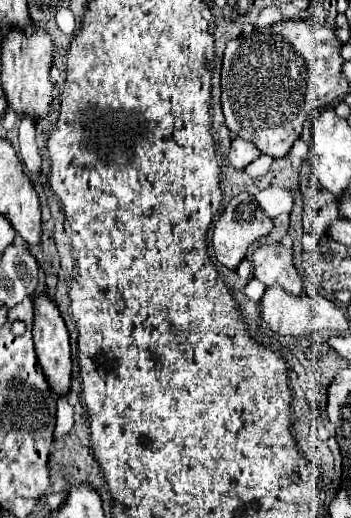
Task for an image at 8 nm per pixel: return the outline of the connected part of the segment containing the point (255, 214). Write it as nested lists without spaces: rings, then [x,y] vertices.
[[[238,194],[230,200],[230,204],[226,206],[224,214],[220,216],[220,220],[214,226],[214,234],[212,234],[212,248],[216,254],[216,260],[220,264],[224,264],[226,268],[236,268],[240,264],[240,260],[246,256],[246,250],[252,242],[260,240],[262,236],[270,234],[270,230],[274,228],[272,220],[262,212],[262,208],[258,208],[258,204],[254,204],[254,198],[250,194]]]

